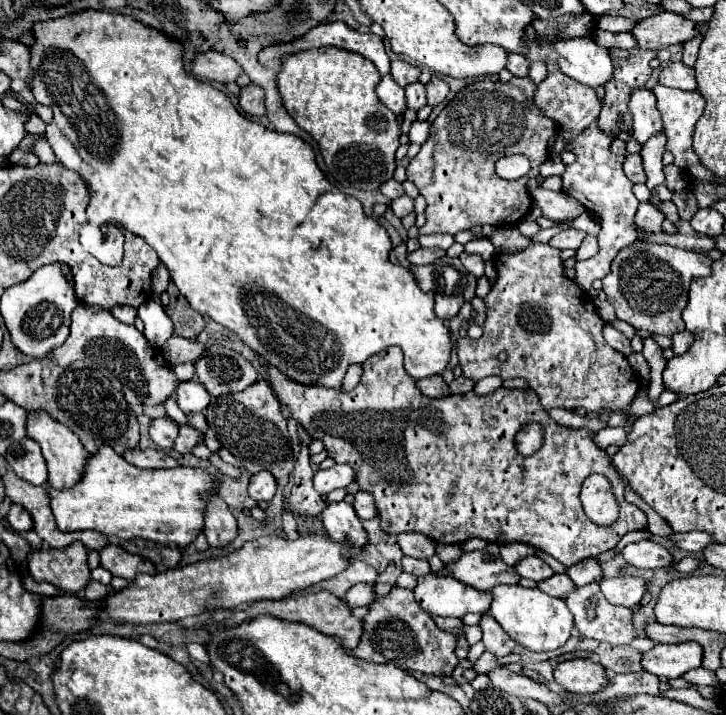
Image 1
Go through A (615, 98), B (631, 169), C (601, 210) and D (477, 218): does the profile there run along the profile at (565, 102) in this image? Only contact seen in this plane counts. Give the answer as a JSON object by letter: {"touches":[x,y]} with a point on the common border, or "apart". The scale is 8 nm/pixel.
{"A":{"touches":[601,109]},"B":"apart","C":{"touches":[580,132]},"D":{"touches":[541,112]}}

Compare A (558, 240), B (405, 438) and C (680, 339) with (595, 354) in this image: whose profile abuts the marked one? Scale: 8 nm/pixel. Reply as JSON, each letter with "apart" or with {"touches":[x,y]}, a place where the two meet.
{"A":{"touches":[553,246]},"B":{"touches":[538,398]},"C":"apart"}

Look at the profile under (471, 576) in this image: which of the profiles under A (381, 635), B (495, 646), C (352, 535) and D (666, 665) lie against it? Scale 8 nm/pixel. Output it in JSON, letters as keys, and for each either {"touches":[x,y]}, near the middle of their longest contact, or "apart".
{"A":"apart","B":"apart","C":"apart","D":"apart"}

